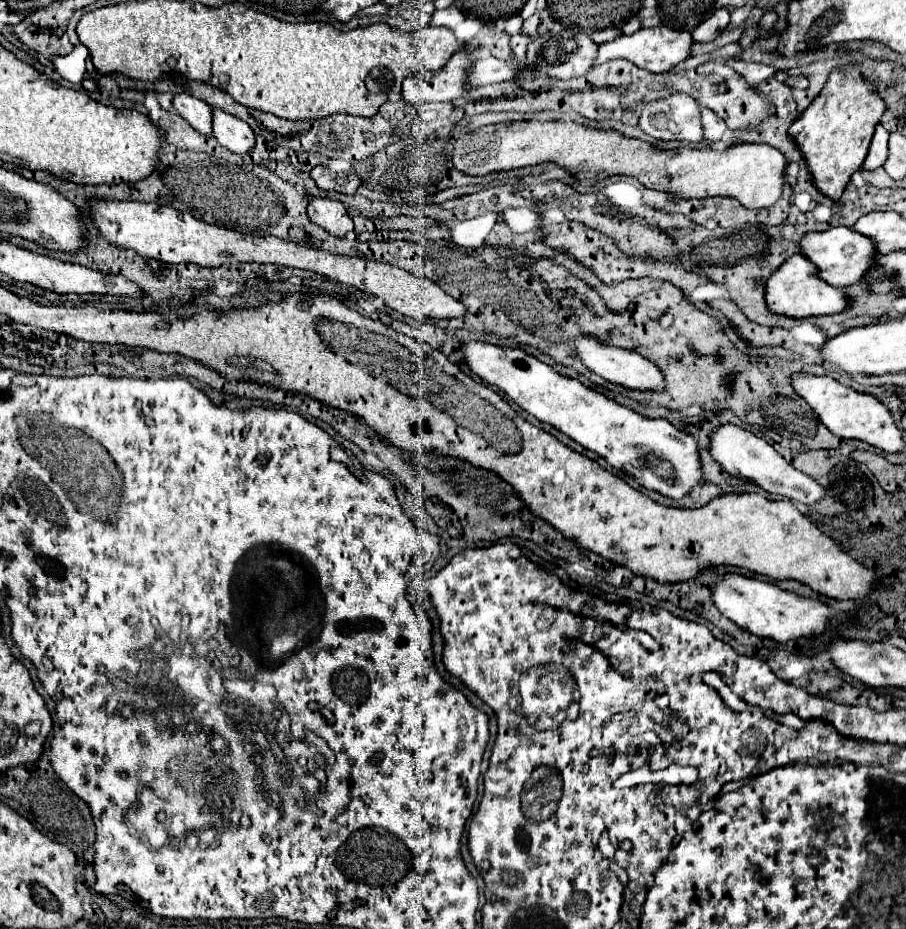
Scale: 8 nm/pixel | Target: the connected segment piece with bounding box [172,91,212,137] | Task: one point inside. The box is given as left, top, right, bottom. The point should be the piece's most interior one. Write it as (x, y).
(197, 113)

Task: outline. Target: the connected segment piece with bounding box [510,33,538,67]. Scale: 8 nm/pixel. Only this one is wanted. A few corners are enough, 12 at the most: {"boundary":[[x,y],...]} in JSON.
{"boundary":[[516,33],[510,39],[514,59],[520,67],[526,63],[526,47],[538,35]]}

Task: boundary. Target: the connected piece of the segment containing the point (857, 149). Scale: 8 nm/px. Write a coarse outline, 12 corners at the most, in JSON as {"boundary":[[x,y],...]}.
{"boundary":[[858,65],[830,71],[790,125],[838,201],[886,103]]}

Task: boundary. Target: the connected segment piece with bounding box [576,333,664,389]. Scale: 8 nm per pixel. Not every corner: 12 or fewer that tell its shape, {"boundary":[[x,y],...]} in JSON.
{"boundary":[[594,335],[576,337],[576,355],[606,381],[662,389],[662,373],[638,351]]}

